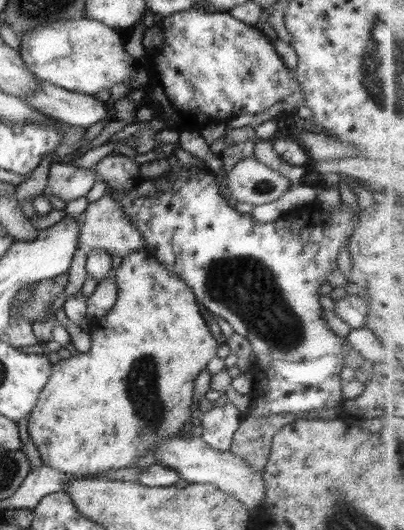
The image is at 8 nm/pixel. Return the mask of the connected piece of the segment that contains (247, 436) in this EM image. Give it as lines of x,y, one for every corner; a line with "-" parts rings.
272,414
272,416
249,416
244,415
243,420
238,426
238,430
234,432
234,438
232,438
232,446
230,447
230,452
236,454
236,456
242,456
245,462
248,462
254,470
262,472
268,462
268,457
271,453
271,444
274,435
280,428
284,428
290,422
296,420
296,414

